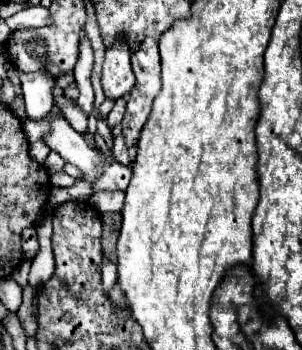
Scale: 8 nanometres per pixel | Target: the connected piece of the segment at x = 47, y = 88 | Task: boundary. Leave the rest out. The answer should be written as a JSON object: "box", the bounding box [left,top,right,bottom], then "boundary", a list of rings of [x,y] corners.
{"box":[18,71,54,121],"boundary":[[[20,71],[18,77],[26,101],[26,117],[34,121],[44,119],[54,107],[52,99],[54,77],[50,77],[48,73],[20,73]]]}

